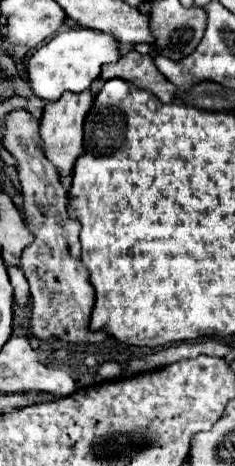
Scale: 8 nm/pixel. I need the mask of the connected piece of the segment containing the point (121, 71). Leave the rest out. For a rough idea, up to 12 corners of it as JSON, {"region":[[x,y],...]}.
{"region":[[129,52],[105,64],[101,82],[121,78],[149,88],[163,104],[175,98],[153,58]]}

